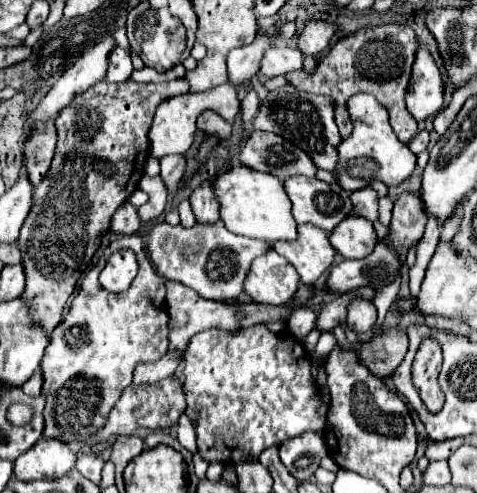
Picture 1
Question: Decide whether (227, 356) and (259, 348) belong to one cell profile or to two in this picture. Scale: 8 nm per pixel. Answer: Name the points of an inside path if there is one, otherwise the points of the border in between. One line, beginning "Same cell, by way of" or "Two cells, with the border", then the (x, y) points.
Same cell, by way of (243, 363)

